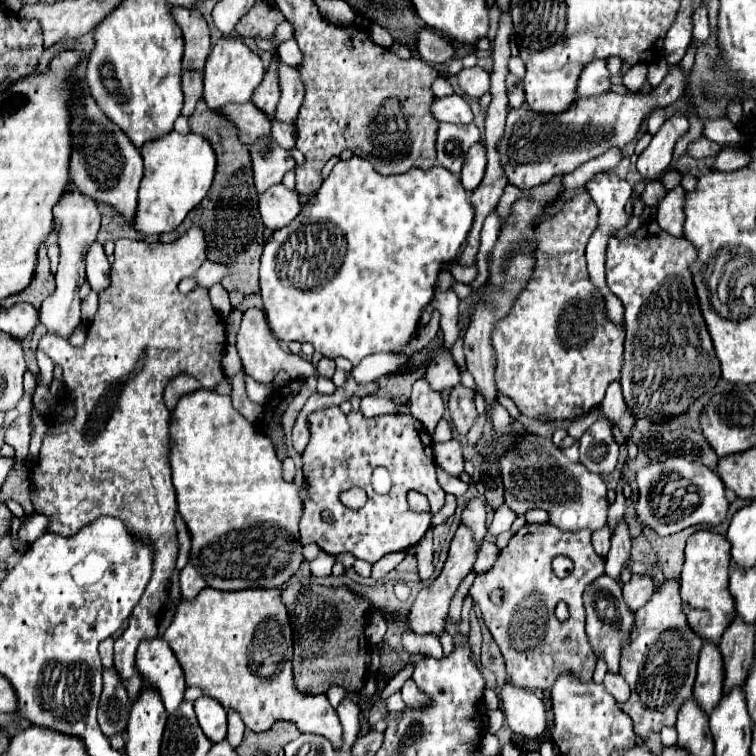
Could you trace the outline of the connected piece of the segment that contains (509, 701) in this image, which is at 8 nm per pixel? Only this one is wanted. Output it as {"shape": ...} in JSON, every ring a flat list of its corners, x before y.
{"shape":[[505,683,501,687,501,707,507,719,507,725,513,733,535,739,545,731,545,705,539,699,537,691,515,689,515,685]]}

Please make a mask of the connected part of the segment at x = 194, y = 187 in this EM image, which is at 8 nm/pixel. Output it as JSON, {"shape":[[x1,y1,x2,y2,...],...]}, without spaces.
{"shape":[[173,131,147,141,141,155,145,161,145,175,139,185,135,217,127,225,141,235,169,233,179,227,187,213,207,195,215,175,215,153,207,139,197,137,195,133,181,135]]}

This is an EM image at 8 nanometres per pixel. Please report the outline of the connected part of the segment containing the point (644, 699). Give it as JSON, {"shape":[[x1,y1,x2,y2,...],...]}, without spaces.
{"shape":[[667,579,655,589,647,605,635,613,635,633,631,633,631,641,621,653,619,671,631,687,631,697,619,707,631,717,639,739,647,739,651,733,659,733,663,727,675,725,679,707,693,695,701,645,703,639,695,637,687,625,679,595,679,581]]}

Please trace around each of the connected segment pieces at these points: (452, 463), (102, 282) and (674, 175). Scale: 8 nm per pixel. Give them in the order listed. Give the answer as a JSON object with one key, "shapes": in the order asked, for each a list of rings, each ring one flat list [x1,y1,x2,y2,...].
{"shapes":[[[457,439,435,443,435,461,439,467,443,467,451,475,459,475,463,471,463,455,461,455,461,443]],[[95,241,89,251,87,251,87,281,91,283,91,289,101,293,109,283,111,283,111,277,109,277,109,261,107,261,107,255,103,251,103,245,99,241]],[[677,170,666,172,663,177,660,178,667,192,680,185,681,179,682,173]]]}

